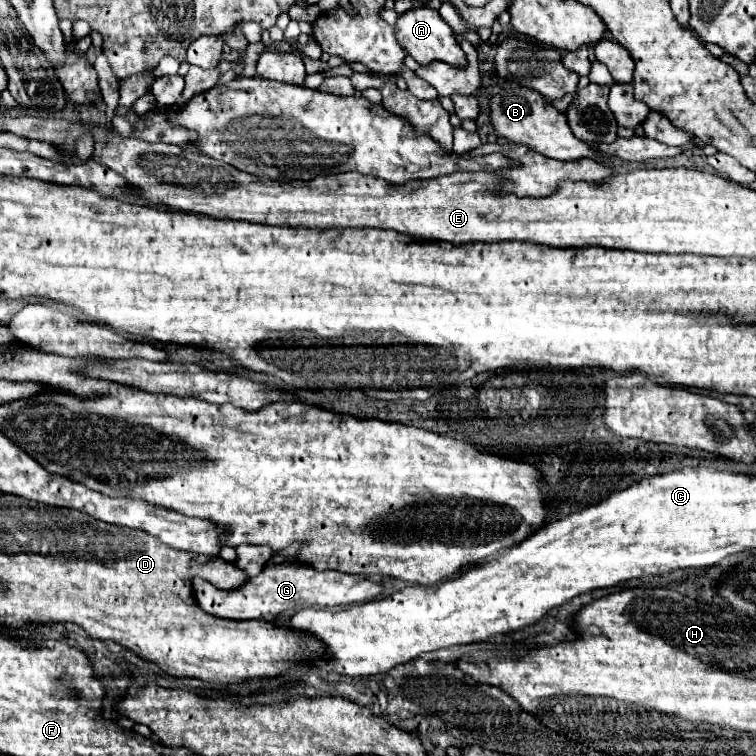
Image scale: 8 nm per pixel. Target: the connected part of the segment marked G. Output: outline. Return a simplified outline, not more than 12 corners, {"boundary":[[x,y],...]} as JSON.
{"boundary":[[275,563],[233,591],[193,579],[195,603],[223,619],[375,599],[381,583]]}

